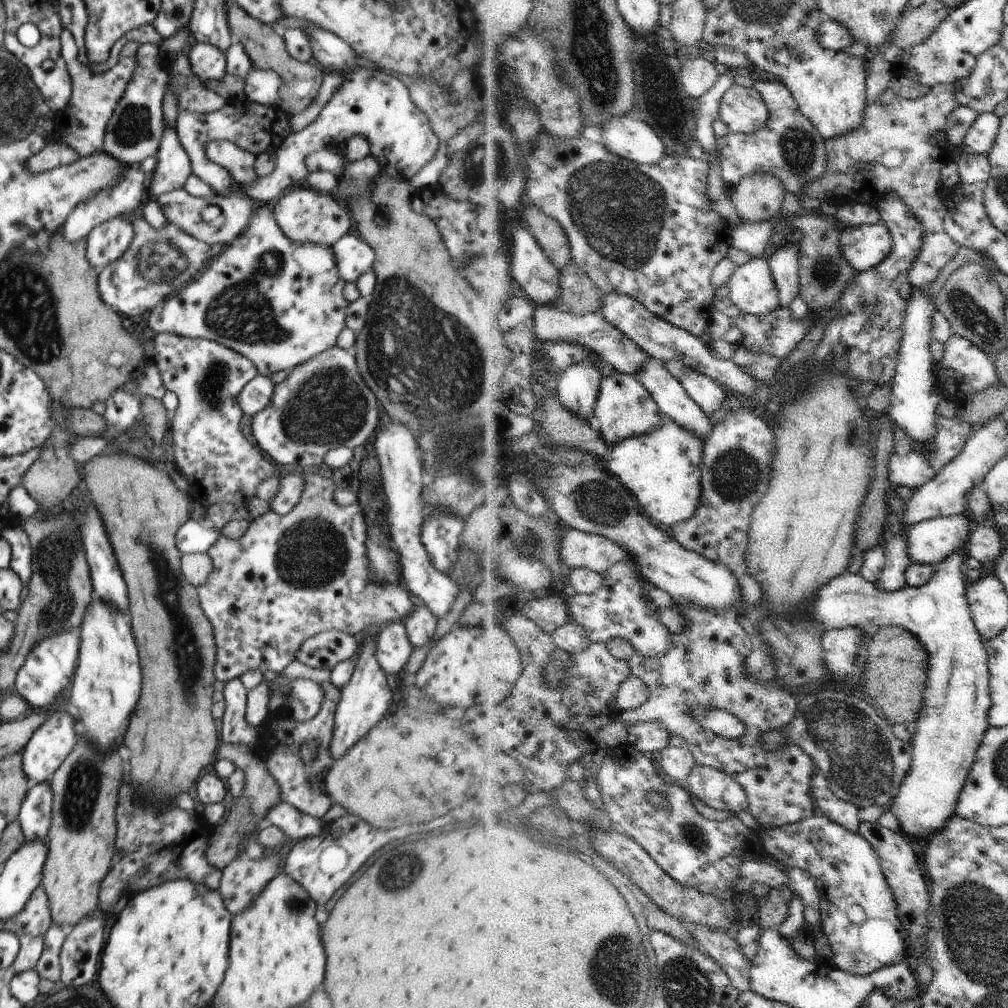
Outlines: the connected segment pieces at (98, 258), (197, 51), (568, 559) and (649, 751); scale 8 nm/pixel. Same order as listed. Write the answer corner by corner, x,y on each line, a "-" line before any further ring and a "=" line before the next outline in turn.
113,218
92,229
86,239
88,262
97,270
117,261
132,244
134,228
122,218
=
197,42
187,55
192,72
200,80
221,80
227,72
226,55
213,44
=
571,529
563,538
560,554
567,570
590,568
600,574
606,574
616,564
630,557
630,552
618,546
614,540
576,529
=
640,722
629,728
629,742
645,755
658,756
673,743
664,722

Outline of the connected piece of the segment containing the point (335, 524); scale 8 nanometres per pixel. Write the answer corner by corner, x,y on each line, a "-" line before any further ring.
302,472
299,477
302,494
290,512
280,515
268,511
249,521
242,538
232,540
221,534
207,550
213,562
212,574
202,586
198,586
197,593
200,608
212,626
216,642
215,680
227,683
239,679
248,670
280,673
293,661
299,646
308,637
329,630
355,636
374,624
383,626
404,622
418,608
419,602
404,585
374,582
366,550
368,526
358,501
345,507
336,504
336,487
329,475

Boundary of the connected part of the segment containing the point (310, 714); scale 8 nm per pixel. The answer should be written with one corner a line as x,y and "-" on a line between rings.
296,678
292,682
292,696
287,701
286,710
298,722
312,720
324,702
324,692
320,684
310,679

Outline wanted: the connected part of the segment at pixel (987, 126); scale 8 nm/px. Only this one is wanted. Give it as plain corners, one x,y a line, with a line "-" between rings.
982,113
962,141
960,154
988,155
999,131
1000,118
996,114

